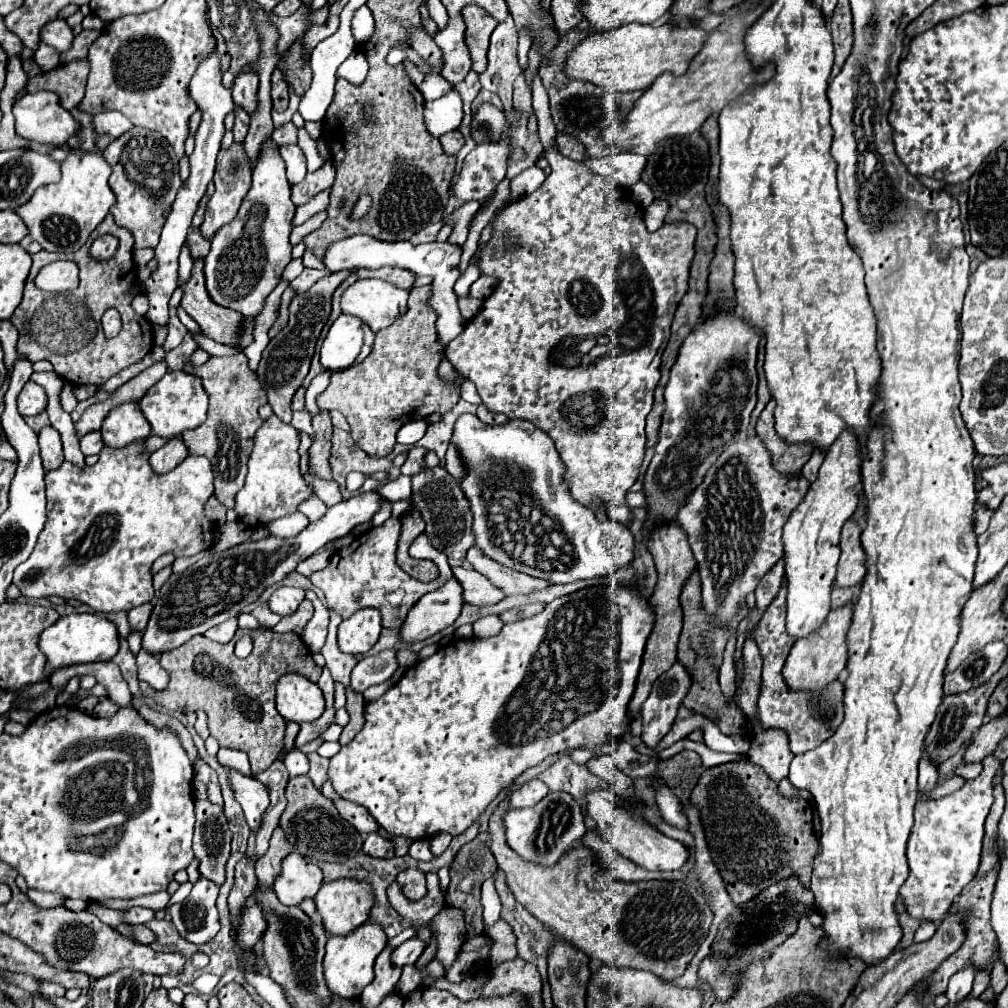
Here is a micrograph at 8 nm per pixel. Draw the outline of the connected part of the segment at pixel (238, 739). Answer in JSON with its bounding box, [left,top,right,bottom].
[152,629,322,775]

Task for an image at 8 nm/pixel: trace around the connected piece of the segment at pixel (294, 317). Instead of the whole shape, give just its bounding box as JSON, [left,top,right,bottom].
[258,271,352,423]

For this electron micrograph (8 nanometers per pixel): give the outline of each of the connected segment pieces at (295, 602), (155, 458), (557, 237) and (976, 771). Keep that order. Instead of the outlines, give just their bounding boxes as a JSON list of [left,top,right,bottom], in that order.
[[268,587,304,617],[150,439,188,473],[446,73,696,527],[955,760,983,780]]

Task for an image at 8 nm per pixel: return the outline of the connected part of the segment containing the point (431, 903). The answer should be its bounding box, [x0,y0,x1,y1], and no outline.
[388,873,444,927]

